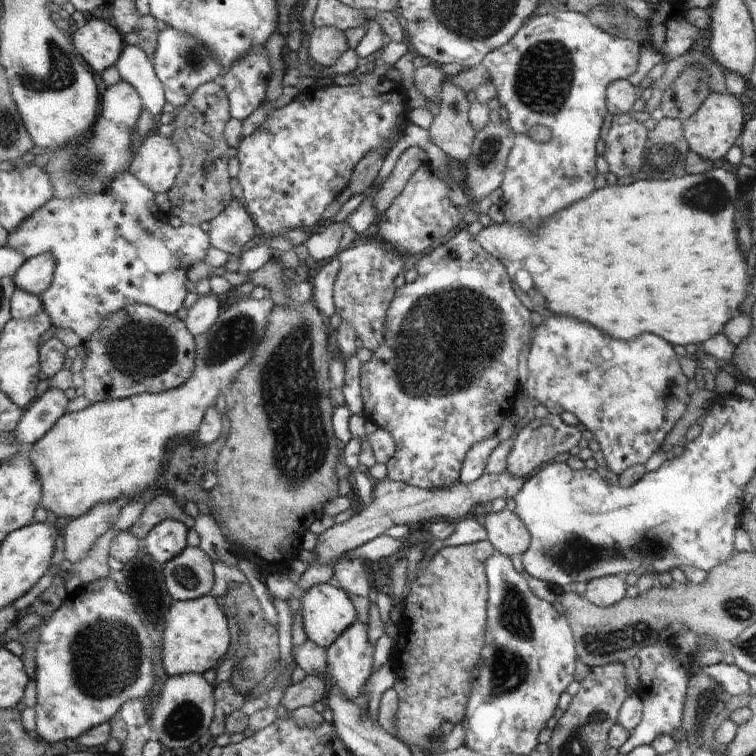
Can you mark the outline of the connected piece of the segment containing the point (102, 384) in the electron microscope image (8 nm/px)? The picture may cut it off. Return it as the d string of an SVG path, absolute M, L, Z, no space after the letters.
M139 304L128 306L124 308L120 313L113 313L109 315L103 323L103 326L97 331L97 334L92 339L83 339L82 344L88 347L90 351L89 359L86 361L85 368L81 372L85 379L83 384L85 391L85 398L88 398L92 403L98 403L103 401L111 401L112 399L128 399L143 393L162 393L167 392L179 387L182 387L193 376L196 363L196 337L191 332L191 328L188 327L187 322L184 322L182 318L178 318L176 314L170 315L162 313L154 306L148 304Z

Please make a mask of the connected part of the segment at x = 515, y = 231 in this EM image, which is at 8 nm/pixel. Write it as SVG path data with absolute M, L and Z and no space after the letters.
M716 166L716 168L704 173L684 173L679 177L667 180L637 179L629 186L620 186L620 184L607 186L603 184L600 188L594 190L588 198L576 202L568 209L560 210L534 231L523 227L512 227L507 223L495 223L493 226L482 228L474 238L485 252L494 255L495 258L500 259L508 266L512 279L519 280L516 284L516 294L520 294L520 298L524 298L524 306L528 306L529 310L536 310L536 304L539 301L550 312L568 315L569 317L576 314L576 318L580 318L581 321L592 322L594 326L600 326L602 330L608 330L608 334L616 334L616 338L623 340L636 338L642 332L652 332L652 334L658 334L660 338L664 338L672 345L683 345L684 347L688 344L698 345L720 334L726 322L729 322L734 314L738 315L740 304L744 302L748 288L750 288L750 276L746 272L746 268L748 268L746 256L744 256L744 250L738 244L738 238L736 238L737 220L734 220L734 202L738 200L740 188L741 181L738 180L737 175L724 166L722 168Z

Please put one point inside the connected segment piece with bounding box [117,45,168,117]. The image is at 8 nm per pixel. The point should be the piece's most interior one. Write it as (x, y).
(136, 67)

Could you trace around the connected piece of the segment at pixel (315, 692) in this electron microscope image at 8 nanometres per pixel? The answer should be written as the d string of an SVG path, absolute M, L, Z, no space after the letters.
M311 673L299 684L287 686L279 704L290 713L296 708L309 707L319 701L325 701L327 696L328 688L325 678Z

